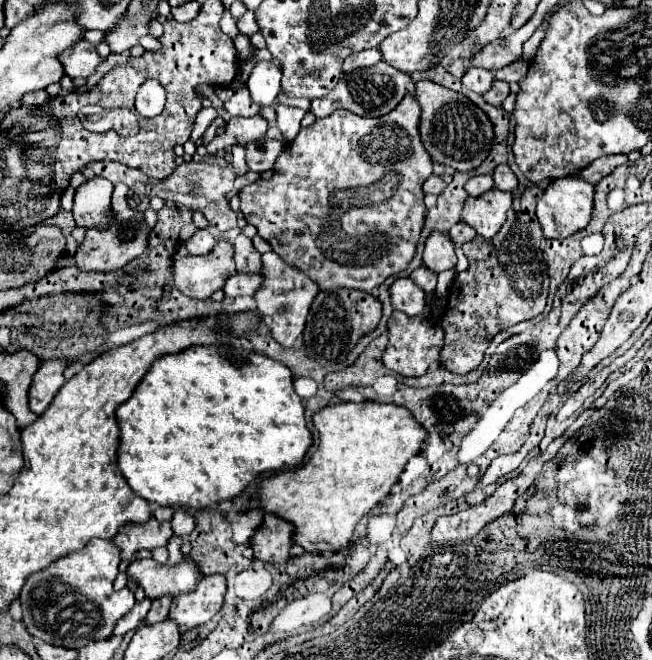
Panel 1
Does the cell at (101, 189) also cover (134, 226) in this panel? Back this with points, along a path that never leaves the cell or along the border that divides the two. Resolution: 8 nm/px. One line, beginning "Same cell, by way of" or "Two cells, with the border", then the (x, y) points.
Two cells, with the border (86, 229), (98, 229), (104, 231), (108, 230), (108, 228), (115, 222), (115, 214), (112, 210), (112, 194), (115, 185)

